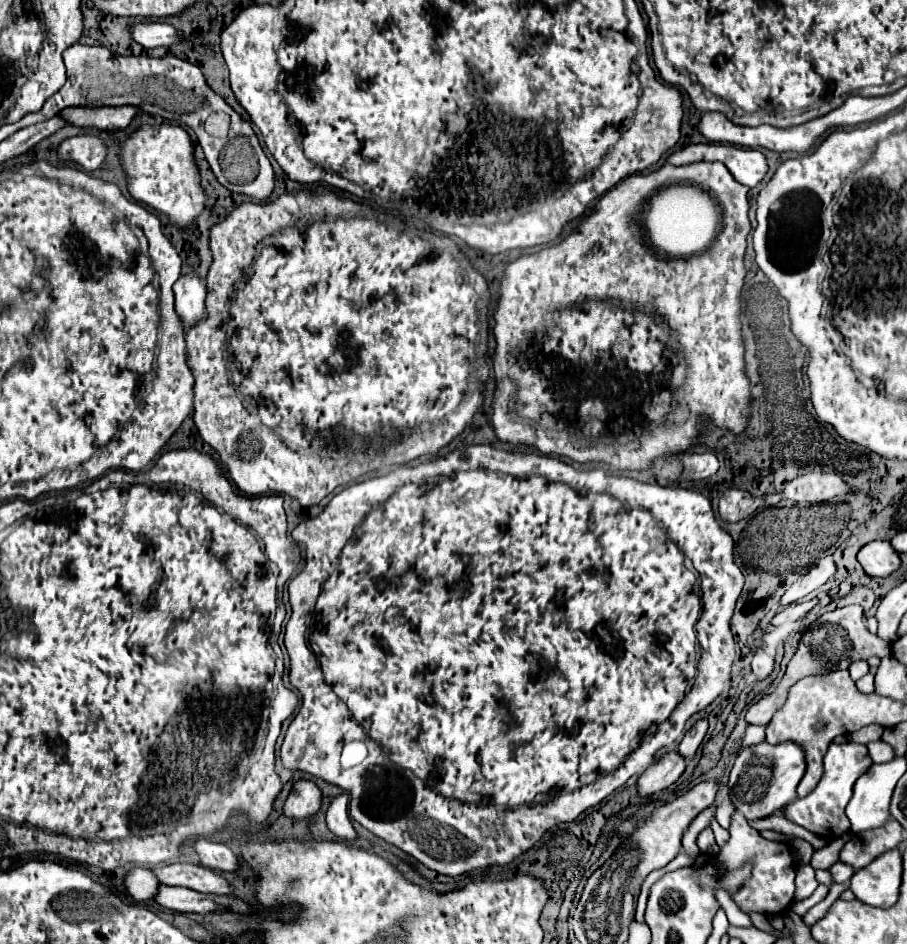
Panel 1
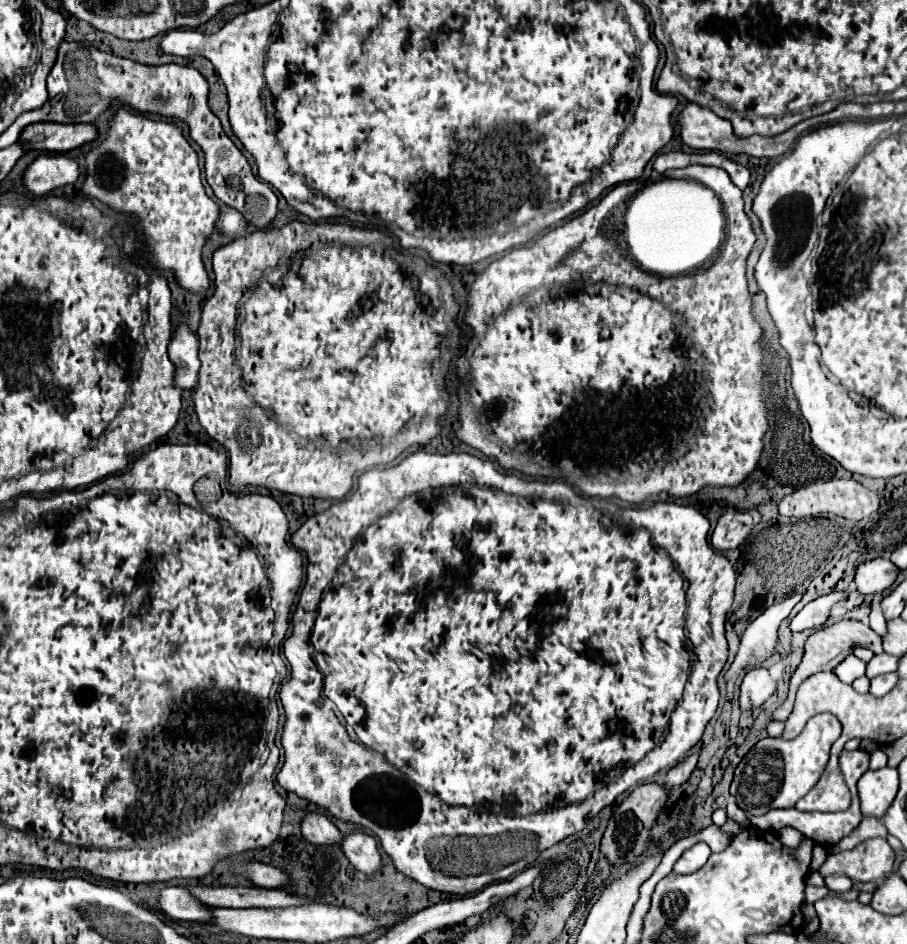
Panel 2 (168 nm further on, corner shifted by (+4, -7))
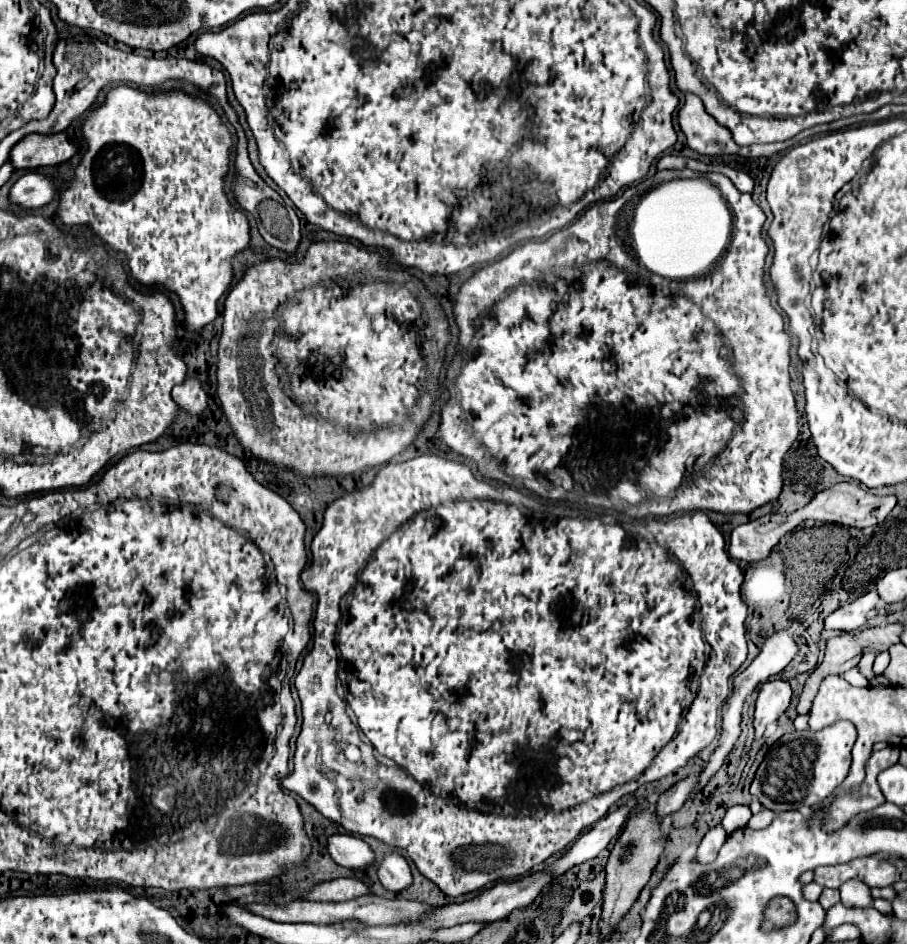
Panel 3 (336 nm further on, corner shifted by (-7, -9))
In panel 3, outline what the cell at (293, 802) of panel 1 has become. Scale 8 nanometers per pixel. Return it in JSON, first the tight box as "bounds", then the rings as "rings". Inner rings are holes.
{"bounds":[327,833,375,869],"rings":[[[347,833],[331,835],[327,839],[327,851],[335,863],[349,869],[363,869],[375,859],[371,847],[363,839]]]}

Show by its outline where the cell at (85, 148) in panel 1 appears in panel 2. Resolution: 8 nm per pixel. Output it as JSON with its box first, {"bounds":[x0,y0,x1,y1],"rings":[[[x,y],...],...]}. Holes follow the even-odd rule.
{"bounds":[22,153,80,195],"rings":[[[42,153],[30,167],[22,173],[24,187],[36,195],[48,195],[58,187],[70,185],[78,179],[80,169],[72,157],[56,155],[56,153]]]}

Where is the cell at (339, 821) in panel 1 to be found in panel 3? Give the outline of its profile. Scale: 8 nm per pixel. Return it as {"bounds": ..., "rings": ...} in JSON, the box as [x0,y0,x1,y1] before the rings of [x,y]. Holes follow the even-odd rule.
{"bounds":[377,851,411,891],"rings":[[[391,851],[385,853],[383,861],[377,867],[379,883],[389,891],[403,891],[407,885],[411,885],[411,871],[403,855]]]}

